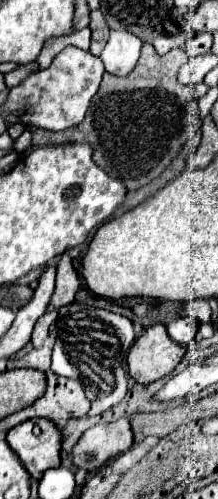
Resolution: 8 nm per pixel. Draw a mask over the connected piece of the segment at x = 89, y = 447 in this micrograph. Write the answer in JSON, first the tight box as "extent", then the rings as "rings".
{"extent":[73,418,133,472],"rings":[[[121,418],[109,424],[97,424],[89,428],[73,448],[73,464],[95,472],[109,460],[127,452],[133,446],[133,432],[129,418]]]}

